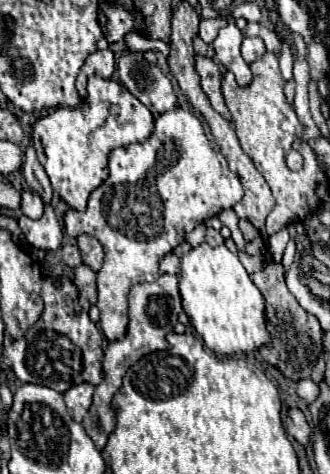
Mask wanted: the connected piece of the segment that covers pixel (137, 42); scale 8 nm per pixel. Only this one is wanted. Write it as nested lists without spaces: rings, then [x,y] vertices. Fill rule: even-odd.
[[[133,31],[125,35],[125,42],[129,50],[131,51],[149,51],[152,49],[157,49],[161,51],[165,57],[169,57],[169,45],[163,43],[163,41],[157,41],[157,39],[152,40],[145,38],[138,32]]]

